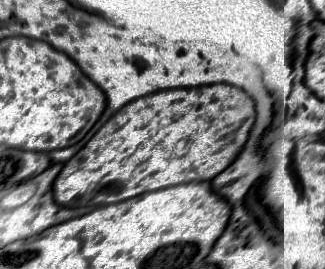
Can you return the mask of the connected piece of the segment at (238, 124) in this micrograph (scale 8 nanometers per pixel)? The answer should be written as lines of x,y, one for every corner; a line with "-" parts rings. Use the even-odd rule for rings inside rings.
224,83
192,89
166,89
134,99
114,113
62,167
54,181
54,199
62,207
80,207
80,203
100,207
152,189
188,181
210,181
242,151
254,117
252,97
246,91
-
210,117
218,117
218,135
208,125

